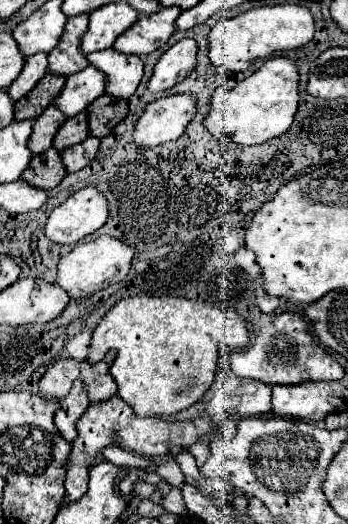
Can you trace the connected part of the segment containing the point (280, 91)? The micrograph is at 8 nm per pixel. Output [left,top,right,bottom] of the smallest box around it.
[205,58,299,146]

